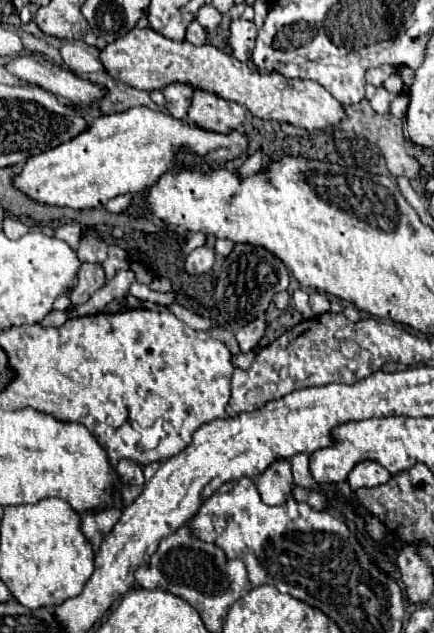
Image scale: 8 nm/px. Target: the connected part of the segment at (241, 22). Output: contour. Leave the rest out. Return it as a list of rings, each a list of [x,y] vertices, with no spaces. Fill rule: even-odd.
[[[235,18],[231,20],[231,36],[229,36],[229,46],[233,48],[233,56],[241,62],[247,62],[251,56],[251,50],[255,46],[257,38],[257,28],[253,20],[245,18]]]

